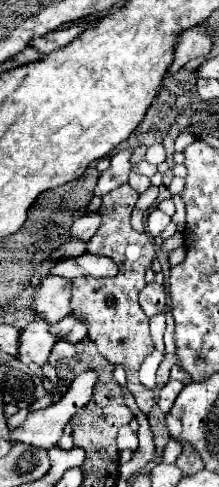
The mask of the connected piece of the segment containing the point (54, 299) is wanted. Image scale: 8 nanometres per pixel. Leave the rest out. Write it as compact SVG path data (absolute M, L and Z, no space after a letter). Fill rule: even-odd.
M46 276L40 282L38 292L34 294L34 302L32 302L32 312L42 318L48 320L48 324L56 324L58 320L62 320L64 316L70 314L70 280L58 278L58 276Z

